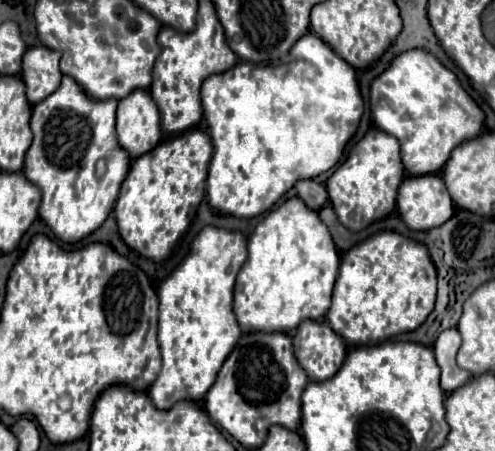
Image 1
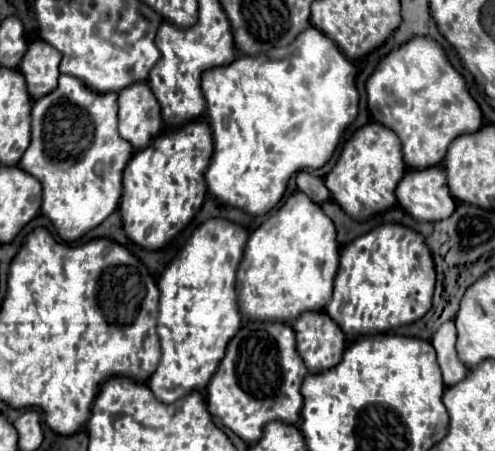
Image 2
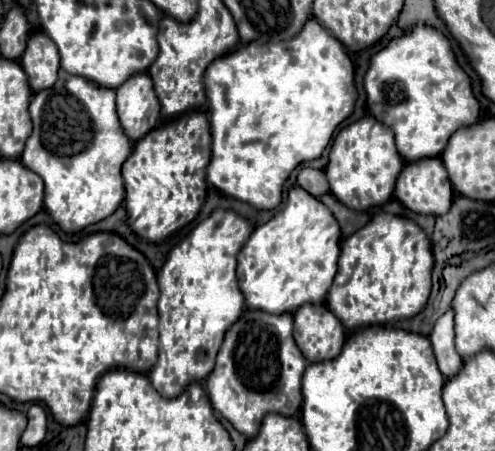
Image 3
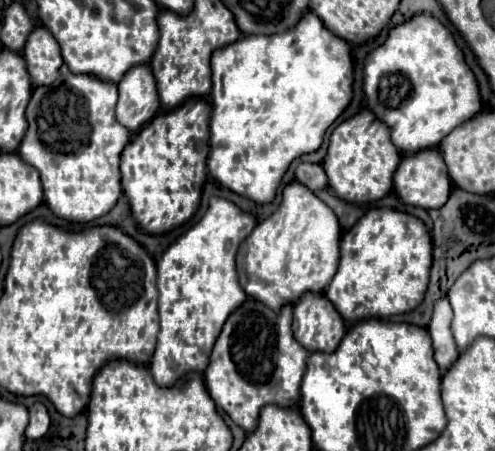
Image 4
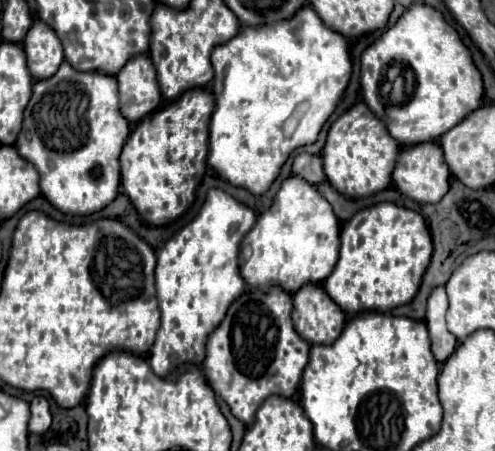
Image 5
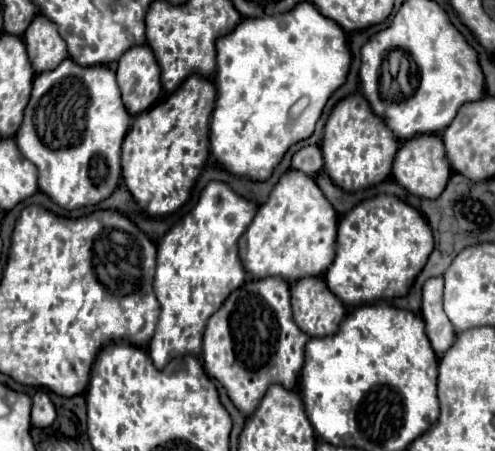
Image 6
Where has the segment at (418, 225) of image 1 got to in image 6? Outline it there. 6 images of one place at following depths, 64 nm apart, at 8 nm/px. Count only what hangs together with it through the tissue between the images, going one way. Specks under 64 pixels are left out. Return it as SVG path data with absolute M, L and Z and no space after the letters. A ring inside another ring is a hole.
M414 136L412 140L404 140L396 152L394 164L392 164L392 178L400 182L408 192L420 196L420 198L436 198L444 190L448 178L452 174L452 168L448 164L444 142L436 136Z

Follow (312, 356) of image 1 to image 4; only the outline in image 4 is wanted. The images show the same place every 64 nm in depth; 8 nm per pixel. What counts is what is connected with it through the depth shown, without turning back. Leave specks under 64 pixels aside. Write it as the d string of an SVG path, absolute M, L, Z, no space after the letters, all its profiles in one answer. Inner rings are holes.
M308 292L308 296L300 296L294 304L292 330L306 350L334 352L346 332L346 324L324 294Z

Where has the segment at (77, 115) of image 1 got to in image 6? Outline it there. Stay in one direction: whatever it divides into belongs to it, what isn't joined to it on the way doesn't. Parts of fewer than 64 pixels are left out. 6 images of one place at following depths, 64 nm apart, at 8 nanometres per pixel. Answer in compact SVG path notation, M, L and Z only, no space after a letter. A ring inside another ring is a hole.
M66 58L66 60L62 60L58 64L58 68L48 70L48 72L42 72L42 74L38 74L34 78L32 96L30 96L30 102L28 102L28 106L24 110L24 120L22 120L22 126L20 126L18 134L16 134L16 144L18 144L20 152L38 168L38 186L40 186L40 190L44 194L48 194L62 208L74 210L74 208L98 204L100 200L108 198L112 194L112 190L118 186L118 180L120 180L120 144L122 144L128 128L130 128L130 114L124 108L124 102L120 98L120 90L118 90L118 84L116 84L116 72L110 66L104 66L104 64L96 64L92 68L80 68L80 64L76 64L74 60L68 60Z

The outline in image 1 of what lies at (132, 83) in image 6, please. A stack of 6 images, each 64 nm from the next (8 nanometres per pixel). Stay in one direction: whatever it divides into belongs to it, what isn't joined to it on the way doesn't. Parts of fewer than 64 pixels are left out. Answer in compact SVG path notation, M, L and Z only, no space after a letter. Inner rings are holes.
M132 90L118 102L118 142L132 158L150 152L162 140L160 112L148 90Z

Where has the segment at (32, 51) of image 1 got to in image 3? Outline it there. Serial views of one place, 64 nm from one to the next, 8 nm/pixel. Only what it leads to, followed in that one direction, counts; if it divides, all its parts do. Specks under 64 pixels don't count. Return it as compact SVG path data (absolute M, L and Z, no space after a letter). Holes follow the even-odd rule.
M36 32L28 38L28 46L20 58L20 64L28 74L30 88L34 92L52 88L52 84L58 80L60 54L56 52L56 44L52 44L44 32Z

